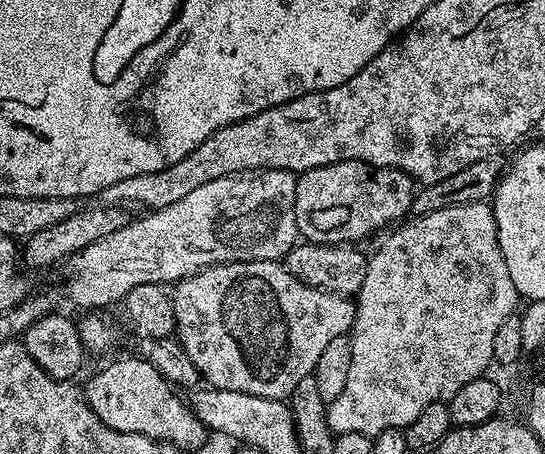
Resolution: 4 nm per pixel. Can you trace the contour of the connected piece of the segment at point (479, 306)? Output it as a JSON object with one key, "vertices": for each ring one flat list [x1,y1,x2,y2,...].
{"vertices":[[490,202,454,203,452,207,437,209,428,215,408,218,402,225,396,226,391,233,392,235,375,252,370,252,365,269,365,281,361,281,361,289,355,303,355,324,349,332,353,345,349,381,345,381,345,390,332,403,327,404,327,420,336,435,365,433,374,437,380,435,385,429,394,427,402,429,409,425,409,421,416,419,427,406,449,401,464,385,469,385,469,381,484,378,486,371,483,370,493,363,493,336,510,315,516,314,521,303,521,296,517,293,512,279,509,278,509,269,501,253,495,209]]}

